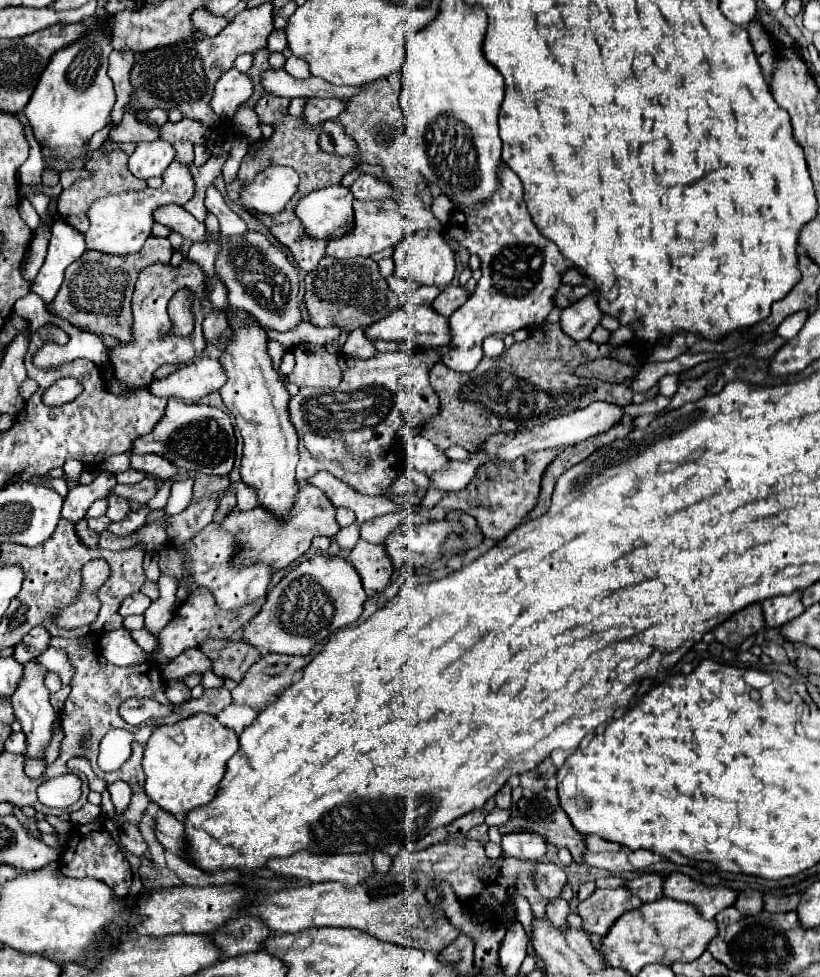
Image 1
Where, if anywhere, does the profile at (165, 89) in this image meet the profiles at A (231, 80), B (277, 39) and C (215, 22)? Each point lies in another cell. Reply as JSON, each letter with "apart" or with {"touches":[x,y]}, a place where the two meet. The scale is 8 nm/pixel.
{"A":{"touches":[213,95]},"B":{"touches":[268,36]},"C":{"touches":[218,33]}}

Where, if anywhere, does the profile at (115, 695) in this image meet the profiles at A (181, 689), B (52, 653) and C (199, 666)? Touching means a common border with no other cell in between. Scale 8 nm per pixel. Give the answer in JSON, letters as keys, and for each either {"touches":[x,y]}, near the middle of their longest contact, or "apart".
{"A":{"touches":[165,693]},"B":{"touches":[69,659]},"C":{"touches":[162,675]}}

